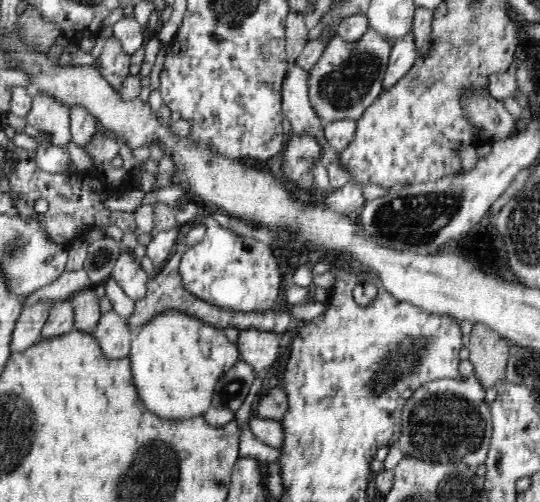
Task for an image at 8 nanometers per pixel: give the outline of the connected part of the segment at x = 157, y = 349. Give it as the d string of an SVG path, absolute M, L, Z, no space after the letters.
M165 311L135 332L131 342L128 357L135 391L138 392L140 402L152 415L167 422L203 416L212 405L215 388L221 377L237 363L238 352L238 347L228 339L223 329L216 329L180 311Z

